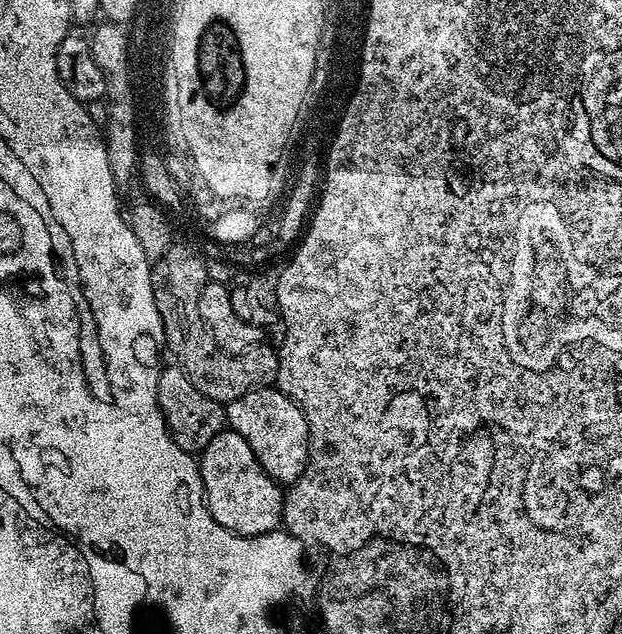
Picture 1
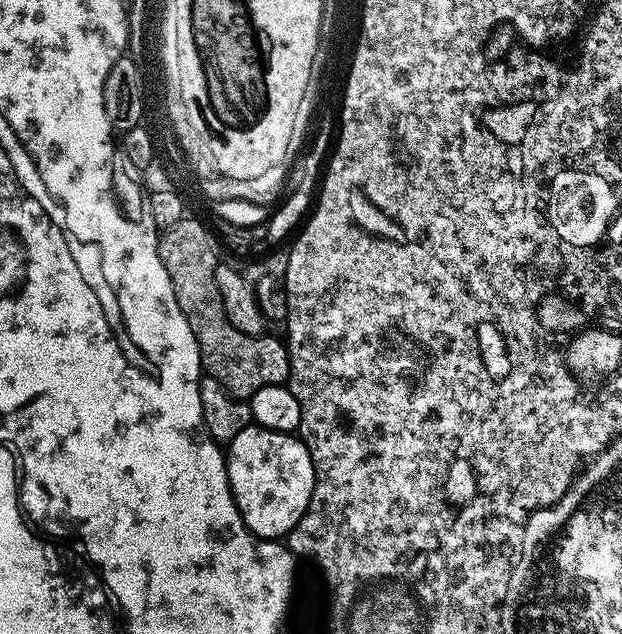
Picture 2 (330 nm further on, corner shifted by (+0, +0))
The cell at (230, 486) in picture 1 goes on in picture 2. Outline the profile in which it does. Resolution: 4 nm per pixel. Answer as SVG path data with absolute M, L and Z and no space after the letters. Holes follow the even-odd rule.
M249 426L226 445L226 463L232 497L253 536L275 541L287 537L306 514L316 481L314 462L303 440L286 432Z

